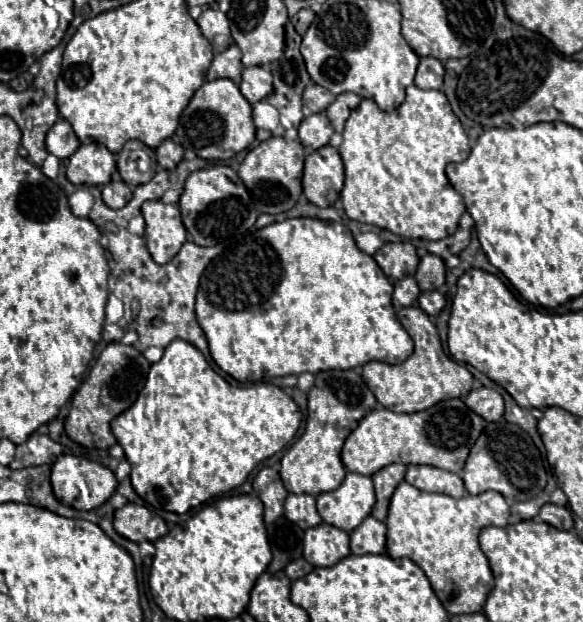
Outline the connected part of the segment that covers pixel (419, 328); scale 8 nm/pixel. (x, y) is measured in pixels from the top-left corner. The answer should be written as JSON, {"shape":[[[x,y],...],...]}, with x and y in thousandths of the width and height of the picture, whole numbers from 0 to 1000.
{"shape":[[[705,490],[705,494],[684,497],[681,510],[688,523],[695,526],[695,532],[702,532],[712,551],[712,564],[688,587],[664,587],[664,584],[643,584],[643,580],[623,587],[623,609],[630,622],[640,629],[640,635],[647,638],[647,645],[678,664],[715,664],[750,651],[753,645],[798,638],[811,622],[811,603],[804,600],[798,587],[787,587],[767,574],[767,568],[760,564],[750,526],[739,519],[736,506],[729,506],[722,494]]]}

